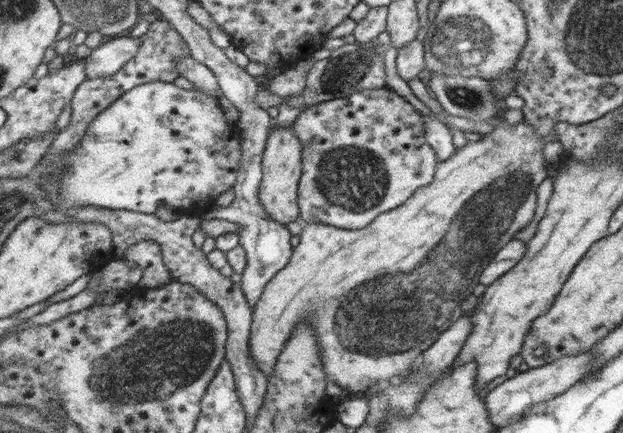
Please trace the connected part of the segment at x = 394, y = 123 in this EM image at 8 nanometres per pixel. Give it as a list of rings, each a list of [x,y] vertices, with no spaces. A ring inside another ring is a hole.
[[[387,87],[359,90],[346,95],[344,98],[335,98],[307,106],[307,108],[299,112],[299,115],[290,127],[303,147],[302,175],[299,178],[298,187],[299,211],[302,214],[301,222],[320,223],[344,230],[361,229],[369,225],[379,214],[401,206],[403,202],[413,196],[414,191],[418,190],[419,187],[431,183],[434,177],[433,169],[437,169],[435,167],[436,155],[433,155],[434,149],[426,143],[424,121],[421,121],[421,117],[413,111],[413,107],[404,98],[401,99],[392,89]]]

